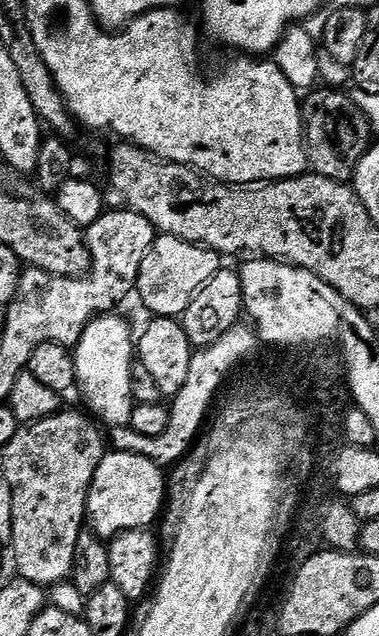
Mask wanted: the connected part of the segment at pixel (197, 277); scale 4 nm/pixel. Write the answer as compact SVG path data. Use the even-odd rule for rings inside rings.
M158 234L153 240L147 257L143 257L143 265L139 269L137 278L136 298L141 298L141 303L150 311L148 313L150 316L159 319L177 319L185 314L187 305L191 305L195 293L199 293L199 289L207 285L207 281L211 281L211 277L215 277L217 271L222 270L221 262L223 262L222 256L212 251L210 247L200 247L198 243L188 243L179 237Z

